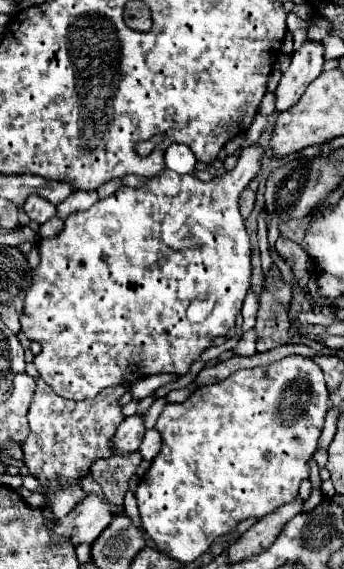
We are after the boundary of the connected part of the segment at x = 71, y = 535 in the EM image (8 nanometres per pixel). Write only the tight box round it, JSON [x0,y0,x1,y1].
[54,493,114,545]

